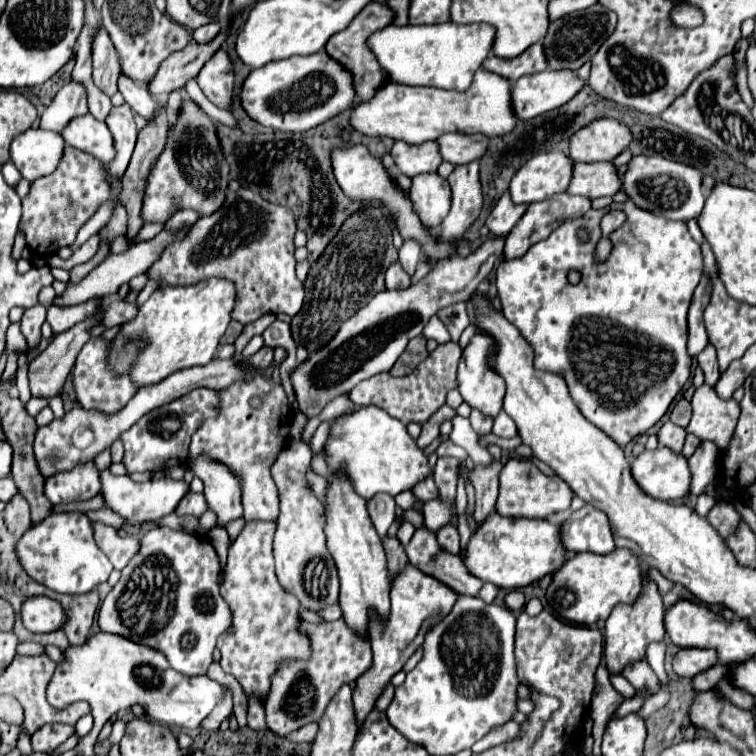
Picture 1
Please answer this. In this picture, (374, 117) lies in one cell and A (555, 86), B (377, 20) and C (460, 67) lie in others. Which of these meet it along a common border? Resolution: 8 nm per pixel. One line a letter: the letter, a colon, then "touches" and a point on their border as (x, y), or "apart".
A: touches (510, 103)
B: touches (374, 93)
C: touches (435, 86)

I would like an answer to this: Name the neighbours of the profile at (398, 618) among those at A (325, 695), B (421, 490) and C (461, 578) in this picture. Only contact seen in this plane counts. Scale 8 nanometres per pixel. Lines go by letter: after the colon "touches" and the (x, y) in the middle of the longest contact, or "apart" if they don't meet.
A: touches (371, 659)
B: apart
C: touches (434, 578)

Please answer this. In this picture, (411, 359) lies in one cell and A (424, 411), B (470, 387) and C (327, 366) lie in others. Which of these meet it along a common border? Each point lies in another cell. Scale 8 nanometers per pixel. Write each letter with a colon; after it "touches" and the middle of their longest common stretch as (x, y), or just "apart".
A: touches (415, 368)
B: apart
C: touches (404, 349)

